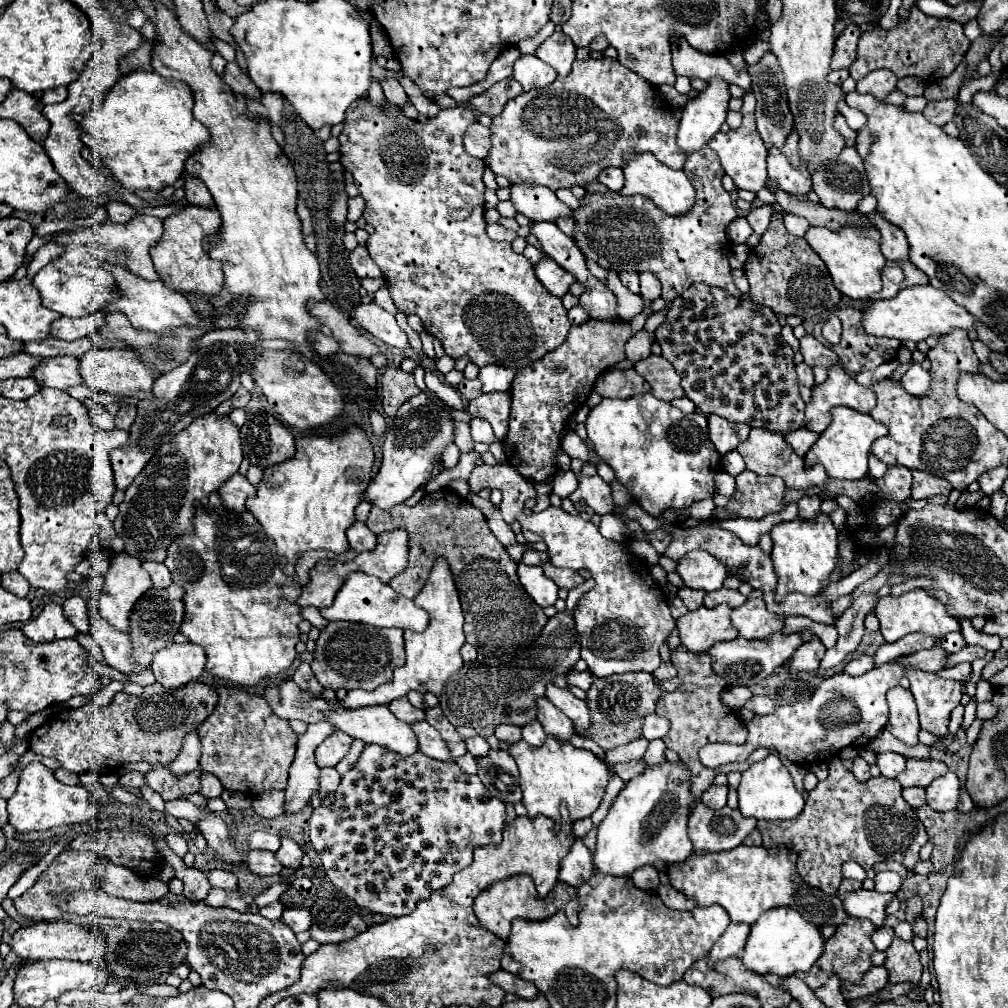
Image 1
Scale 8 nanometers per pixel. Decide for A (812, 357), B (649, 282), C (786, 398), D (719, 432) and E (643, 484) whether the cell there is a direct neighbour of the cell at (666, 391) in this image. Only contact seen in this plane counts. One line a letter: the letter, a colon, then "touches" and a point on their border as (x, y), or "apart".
A: apart
B: apart
C: touches (676, 372)
D: apart
E: touches (659, 398)

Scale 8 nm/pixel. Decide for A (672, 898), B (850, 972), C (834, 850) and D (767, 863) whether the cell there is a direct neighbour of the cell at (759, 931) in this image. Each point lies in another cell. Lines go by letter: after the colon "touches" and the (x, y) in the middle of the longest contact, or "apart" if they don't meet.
A: apart
B: touches (814, 961)
C: apart
D: touches (793, 909)

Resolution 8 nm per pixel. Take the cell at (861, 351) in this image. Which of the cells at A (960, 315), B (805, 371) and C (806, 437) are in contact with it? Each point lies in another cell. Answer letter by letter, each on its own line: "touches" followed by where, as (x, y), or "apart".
A: touches (875, 335)
B: apart
C: apart

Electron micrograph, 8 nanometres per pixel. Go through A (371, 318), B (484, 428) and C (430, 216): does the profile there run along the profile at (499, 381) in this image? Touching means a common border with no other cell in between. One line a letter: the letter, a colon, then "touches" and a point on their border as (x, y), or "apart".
A: apart
B: apart
C: touches (499, 364)

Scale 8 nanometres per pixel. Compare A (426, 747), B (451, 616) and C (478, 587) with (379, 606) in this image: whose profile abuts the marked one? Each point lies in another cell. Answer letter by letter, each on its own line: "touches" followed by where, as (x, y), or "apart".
A: apart
B: touches (427, 615)
C: touches (399, 593)

